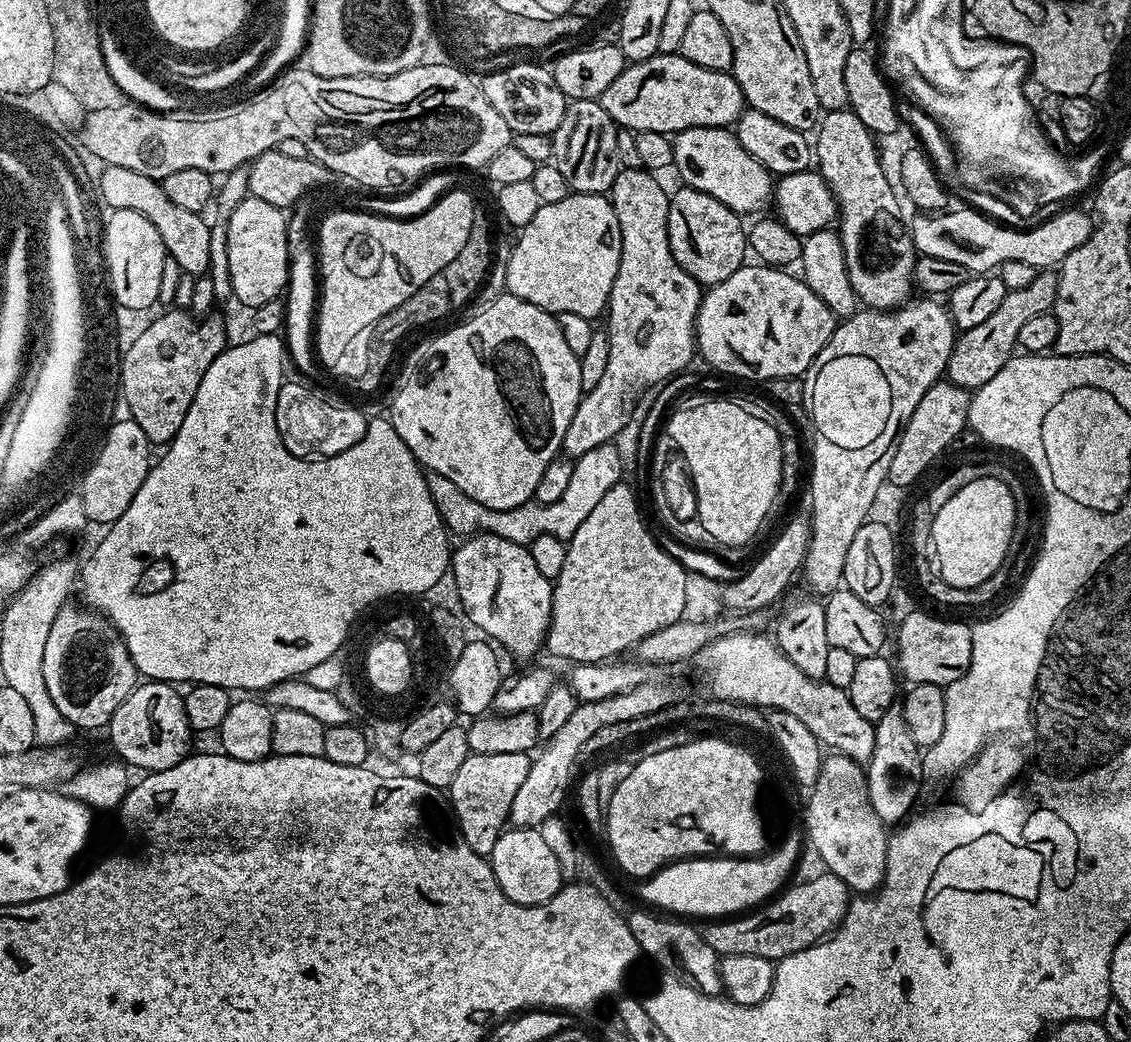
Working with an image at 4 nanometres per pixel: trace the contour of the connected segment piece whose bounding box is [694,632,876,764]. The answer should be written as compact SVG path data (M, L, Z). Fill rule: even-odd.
M735 632L729 636L710 642L694 658L694 665L704 674L704 684L708 687L707 695L713 700L732 700L736 704L751 704L753 708L794 714L798 722L810 729L810 734L825 745L828 744L835 753L846 756L852 761L866 764L873 756L875 723L858 713L845 689L827 682L817 682L814 678L794 666L790 658L779 648L775 639L764 632Z

